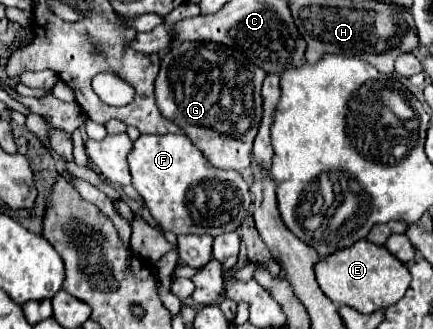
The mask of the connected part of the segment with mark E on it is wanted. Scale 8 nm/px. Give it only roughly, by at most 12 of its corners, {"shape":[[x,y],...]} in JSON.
{"shape":[[368,239],[320,257],[318,285],[338,305],[398,303],[410,271]]}

